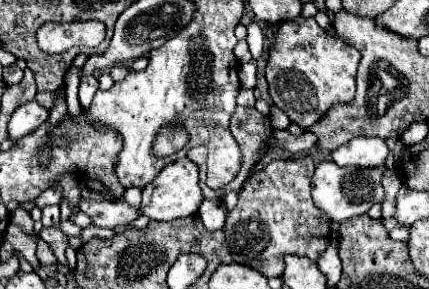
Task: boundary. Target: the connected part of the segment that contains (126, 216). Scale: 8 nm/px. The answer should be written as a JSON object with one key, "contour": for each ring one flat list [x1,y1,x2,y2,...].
{"contour":[[82,199,80,211,84,211,92,219,92,225,108,229,114,229,118,225,128,225,130,221,134,221,138,217,124,201]]}

